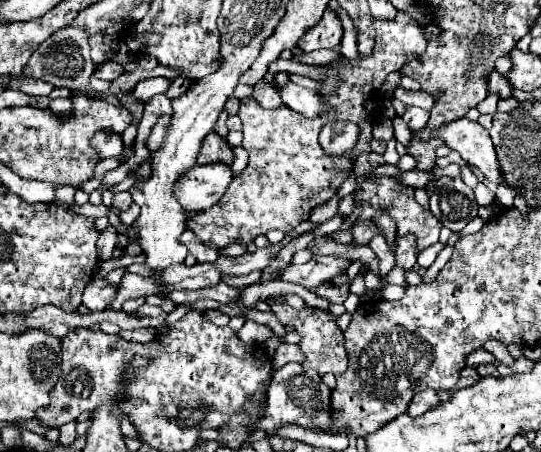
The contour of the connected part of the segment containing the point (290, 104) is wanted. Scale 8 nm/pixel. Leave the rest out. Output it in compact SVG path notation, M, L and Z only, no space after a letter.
M269 72L265 74L265 80L269 80L271 84L277 86L277 92L281 92L281 100L287 108L293 108L293 110L297 110L305 116L313 116L313 118L325 110L325 102L319 98L317 92L307 90L307 88L293 84L293 82L279 86L273 78L273 74L269 74Z

